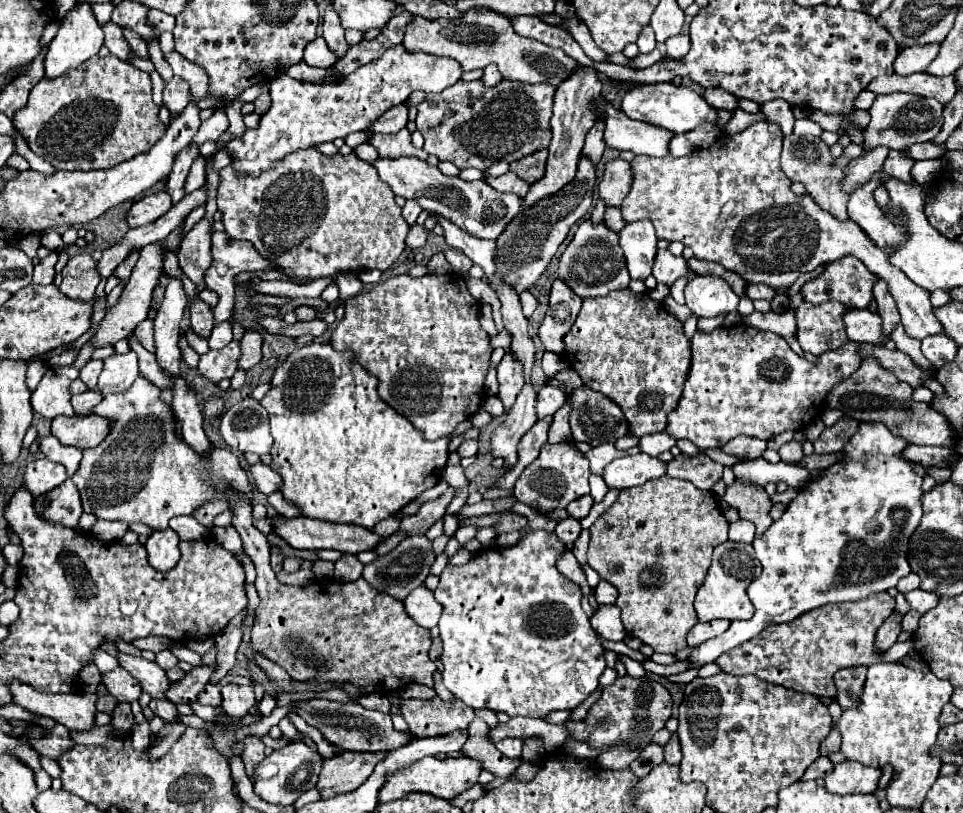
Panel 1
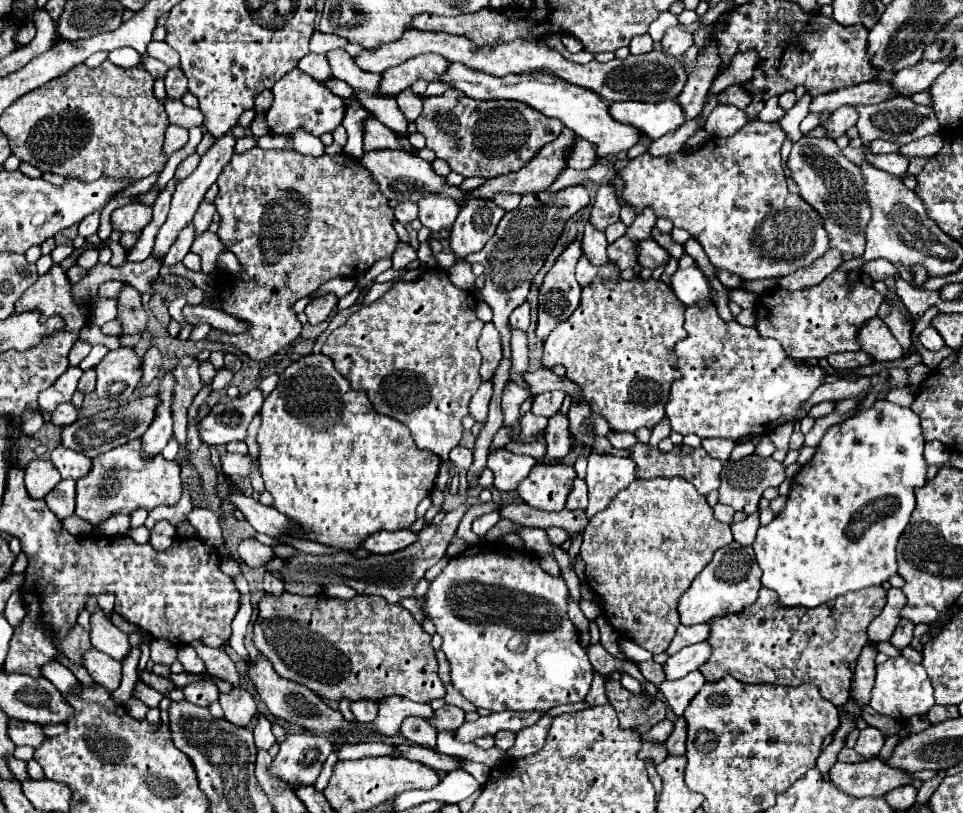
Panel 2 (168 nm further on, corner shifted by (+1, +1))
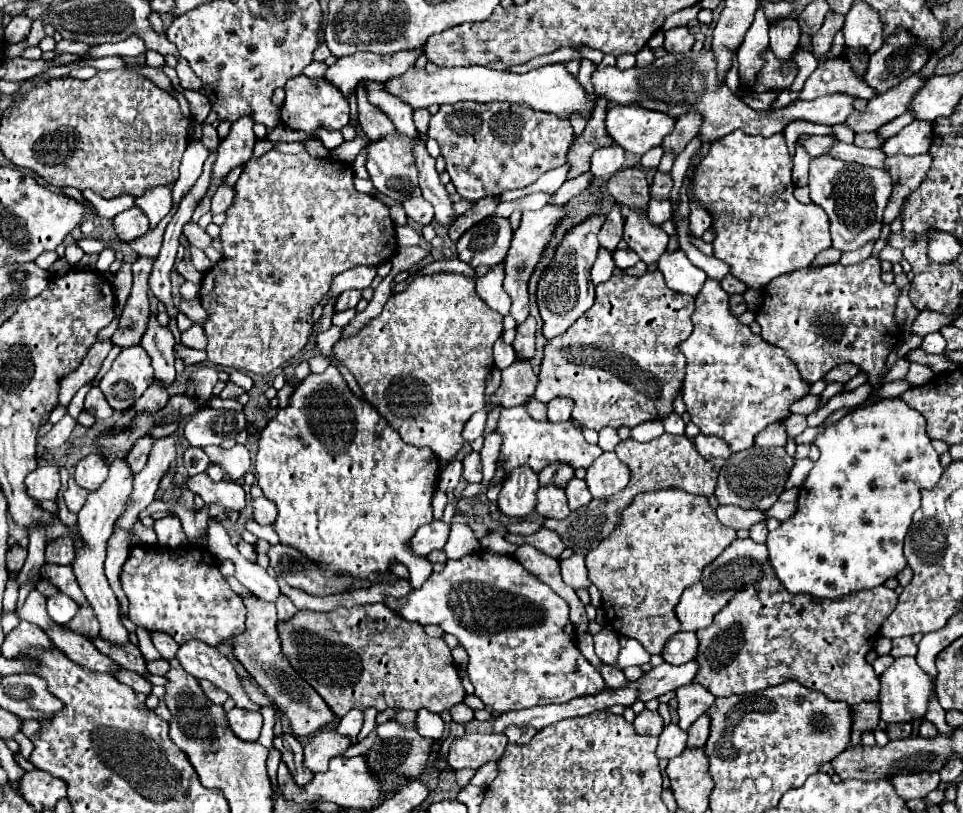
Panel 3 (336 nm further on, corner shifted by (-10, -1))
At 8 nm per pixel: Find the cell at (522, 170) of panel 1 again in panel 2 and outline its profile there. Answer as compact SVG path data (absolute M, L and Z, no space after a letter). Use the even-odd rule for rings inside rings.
M563 128L557 140L541 148L537 156L523 166L519 172L509 172L497 178L489 178L485 184L481 184L477 190L473 190L475 196L481 198L493 198L495 192L517 192L517 194L529 194L529 192L541 192L551 186L551 182L559 176L559 172L567 166L565 164L565 148L573 144L575 134L569 128Z

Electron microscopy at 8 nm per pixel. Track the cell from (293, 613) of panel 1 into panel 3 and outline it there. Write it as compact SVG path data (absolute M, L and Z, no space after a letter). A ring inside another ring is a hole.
M386 604L338 608L328 614L300 610L286 624L278 624L278 634L294 670L316 688L338 718L352 708L428 708L440 714L466 696L448 644L430 638L416 622L396 618Z

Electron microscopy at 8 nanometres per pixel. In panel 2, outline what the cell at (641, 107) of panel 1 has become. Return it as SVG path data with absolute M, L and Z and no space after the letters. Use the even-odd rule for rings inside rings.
M671 98L659 102L613 102L609 112L617 122L635 126L651 140L677 130L685 122L683 106Z

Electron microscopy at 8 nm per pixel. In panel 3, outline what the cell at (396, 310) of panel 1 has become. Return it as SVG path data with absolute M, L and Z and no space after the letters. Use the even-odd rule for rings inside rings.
M436 272L436 274L428 274L428 276L418 276L402 294L392 294L390 300L386 302L384 310L380 316L376 316L364 330L360 330L356 336L348 338L348 340L340 340L334 346L334 352L338 356L338 360L354 374L354 378L358 380L364 398L382 414L382 418L390 424L392 430L396 430L400 434L400 438L416 448L430 448L434 452L434 456L440 462L448 462L450 458L456 456L456 452L462 448L464 440L462 440L462 430L464 424L470 420L470 416L478 410L484 408L484 386L486 386L486 376L490 374L490 370L494 368L494 358L492 358L492 344L500 338L502 334L502 314L498 314L496 310L492 310L478 294L476 294L476 284L470 276L462 276L462 274L454 274L454 272Z

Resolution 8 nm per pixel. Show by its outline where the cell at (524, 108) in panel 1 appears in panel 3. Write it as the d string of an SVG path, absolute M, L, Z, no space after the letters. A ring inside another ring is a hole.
M456 102L440 106L432 116L428 138L440 144L446 172L456 192L464 200L478 202L486 196L498 196L504 190L524 188L544 172L566 164L574 134L568 118L542 114L526 104Z

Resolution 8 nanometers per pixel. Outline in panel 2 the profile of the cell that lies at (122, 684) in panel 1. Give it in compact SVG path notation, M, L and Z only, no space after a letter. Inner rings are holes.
M99 650L85 652L85 668L91 678L107 692L113 692L121 684L121 662L105 656Z

